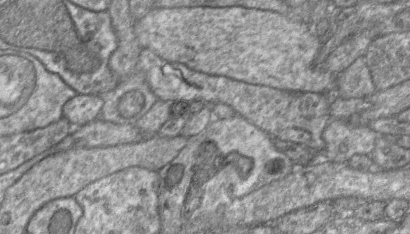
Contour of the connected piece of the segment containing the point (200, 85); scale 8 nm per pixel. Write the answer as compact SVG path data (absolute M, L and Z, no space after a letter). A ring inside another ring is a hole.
M142 48L140 51L139 67L145 74L146 81L152 92L161 101L202 101L209 105L217 103L226 104L232 107L238 116L246 119L273 138L303 145L314 153L321 153L325 149L322 133L331 119L329 112L329 97L327 94L289 92L268 86L249 84L224 76L209 75L194 71L181 63L166 61L146 48Z

